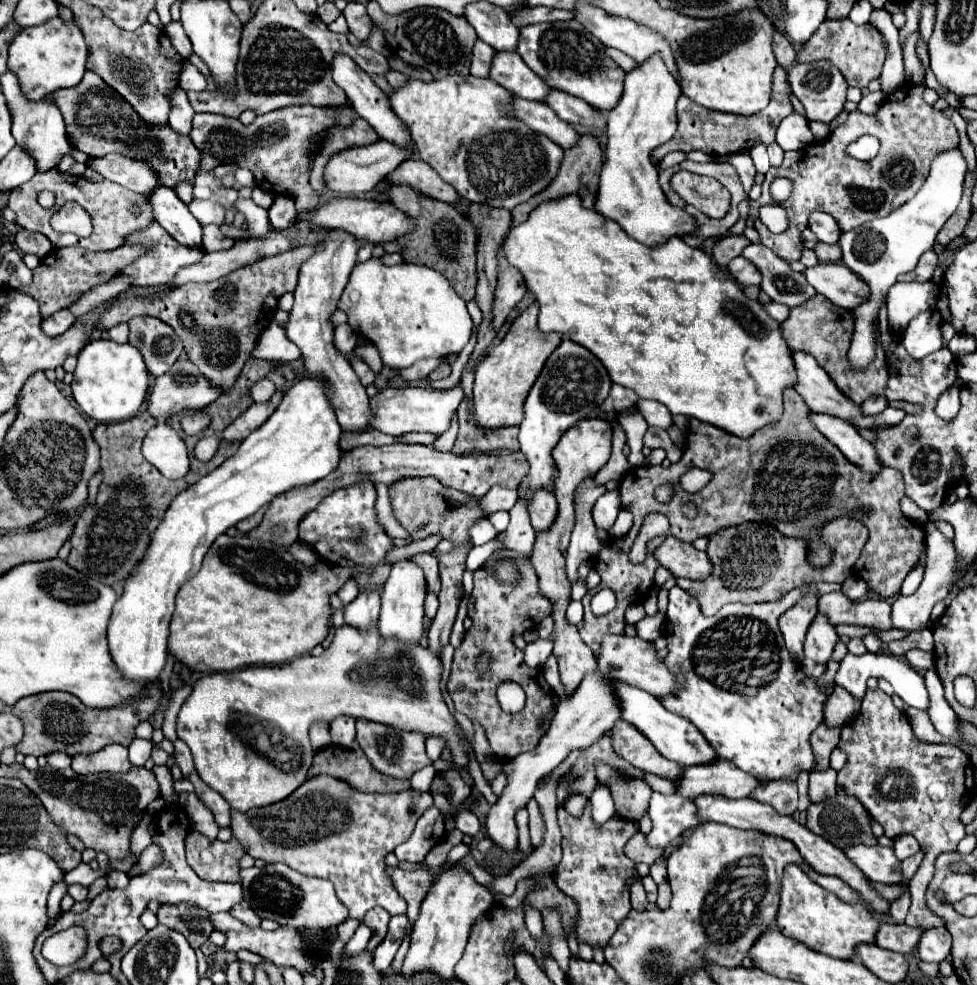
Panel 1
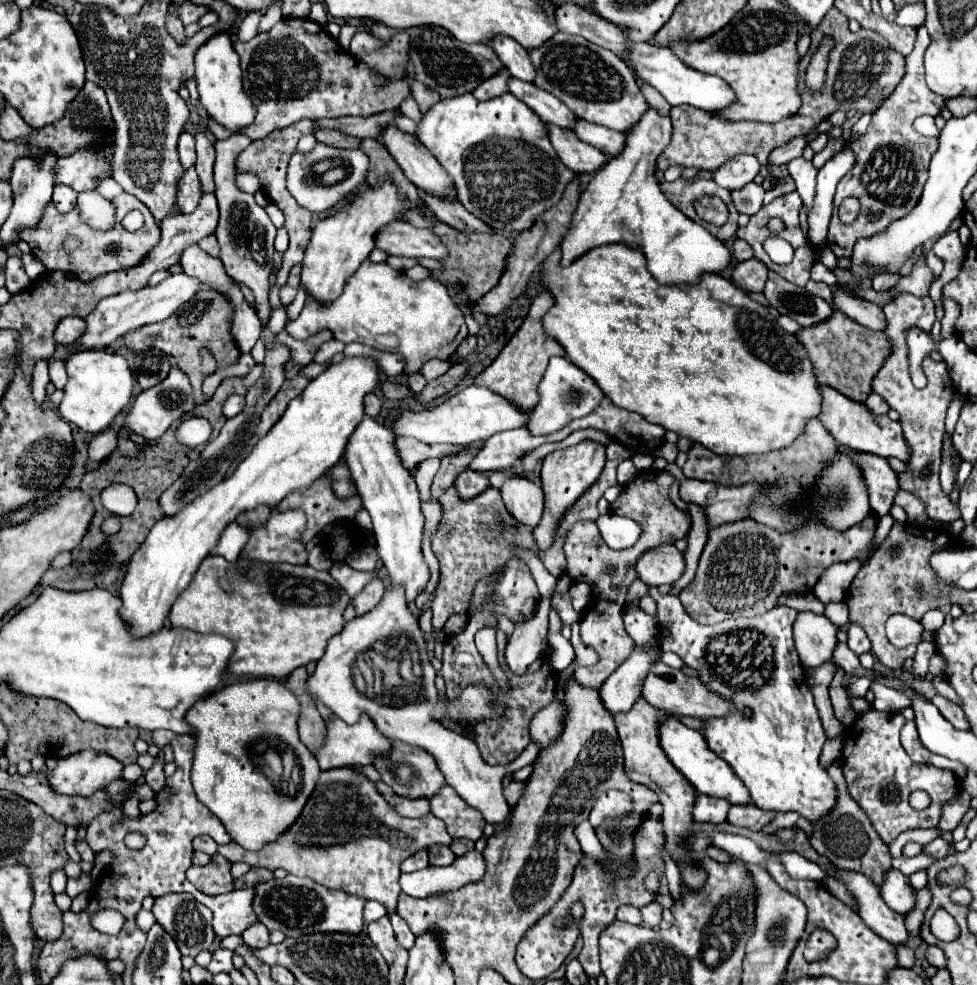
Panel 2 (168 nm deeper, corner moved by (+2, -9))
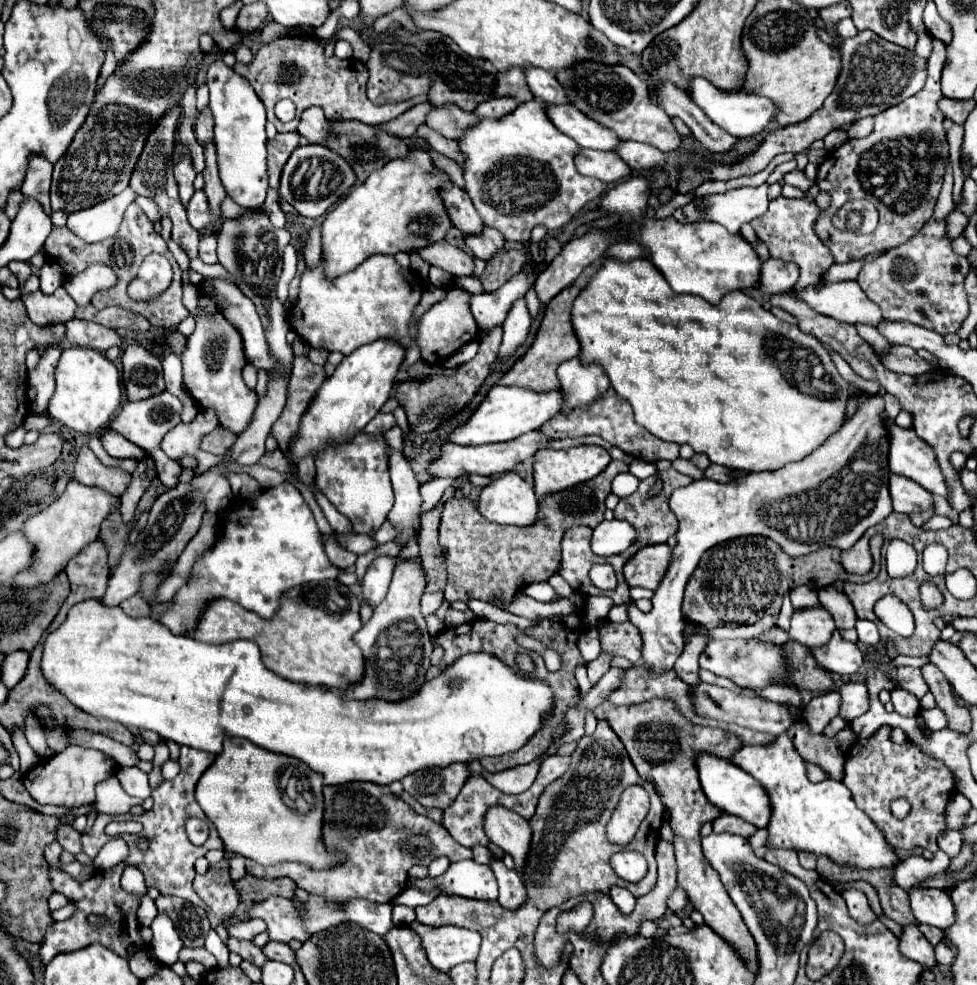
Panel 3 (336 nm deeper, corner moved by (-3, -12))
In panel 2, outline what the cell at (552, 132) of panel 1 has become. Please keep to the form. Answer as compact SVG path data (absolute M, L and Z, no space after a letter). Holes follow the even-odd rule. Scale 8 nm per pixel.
M549 125L549 139L551 139L551 143L553 143L559 159L569 169L573 169L575 173L595 173L607 161L605 153L601 153L593 145L581 141L569 129L567 129L567 135L565 135L565 129Z

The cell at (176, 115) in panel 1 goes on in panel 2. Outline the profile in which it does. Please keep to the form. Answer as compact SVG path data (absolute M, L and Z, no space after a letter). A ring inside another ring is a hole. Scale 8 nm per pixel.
M183 133L179 137L179 161L181 161L183 169L187 169L195 163L195 139L189 133Z

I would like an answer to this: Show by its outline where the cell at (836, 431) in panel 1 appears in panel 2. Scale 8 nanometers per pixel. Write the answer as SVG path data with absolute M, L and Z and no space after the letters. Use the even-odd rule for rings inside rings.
M851 451L853 461L863 471L863 479L869 489L869 499L871 499L871 509L877 517L883 517L889 513L893 499L899 491L899 477L891 469L891 465L875 455L861 453L861 451Z

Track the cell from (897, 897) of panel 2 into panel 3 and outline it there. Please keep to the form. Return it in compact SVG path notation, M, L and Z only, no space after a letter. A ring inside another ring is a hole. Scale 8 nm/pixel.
M910 888L910 910L918 924L946 930L954 922L954 904L950 896L936 888Z

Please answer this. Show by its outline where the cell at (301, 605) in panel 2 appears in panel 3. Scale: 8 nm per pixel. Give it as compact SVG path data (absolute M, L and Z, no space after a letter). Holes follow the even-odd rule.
M340 580L310 582L286 590L280 598L280 608L270 620L230 600L212 600L206 604L196 628L190 630L188 636L202 642L252 640L262 652L264 666L292 682L326 684L328 688L344 688L348 682L358 682L362 676L362 652L352 642L352 636L362 626L358 614L360 600L348 586Z

